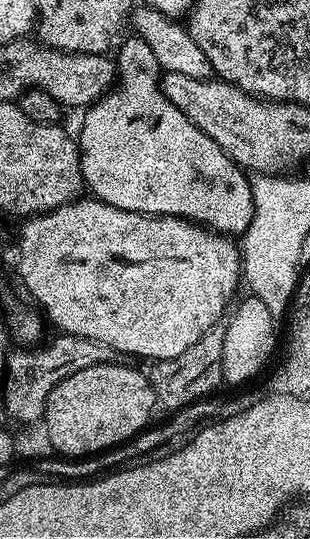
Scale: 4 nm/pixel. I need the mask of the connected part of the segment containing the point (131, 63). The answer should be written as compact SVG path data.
M132 33L129 36L119 44L120 52L118 47L114 55L118 82L107 95L83 112L84 124L78 134L78 158L85 188L95 198L118 209L136 211L140 215L173 215L198 223L209 231L219 231L222 235L243 236L254 217L249 176L165 97L160 88L162 72L158 57L154 57L150 45L146 45L139 35Z

